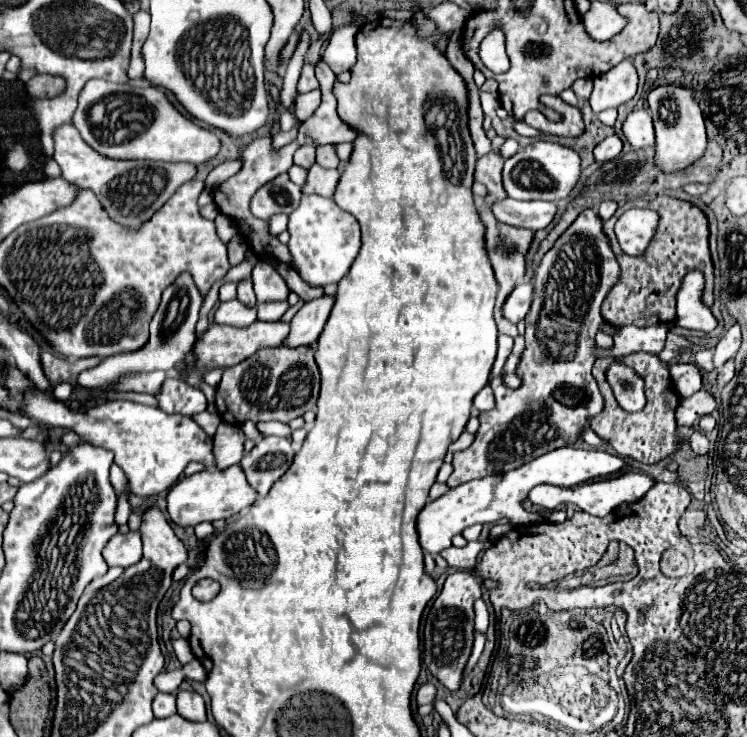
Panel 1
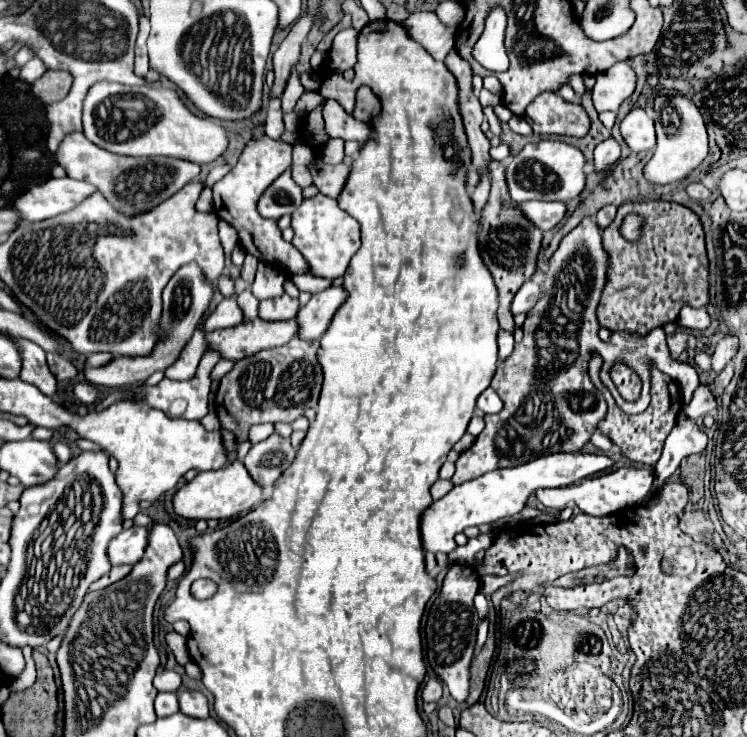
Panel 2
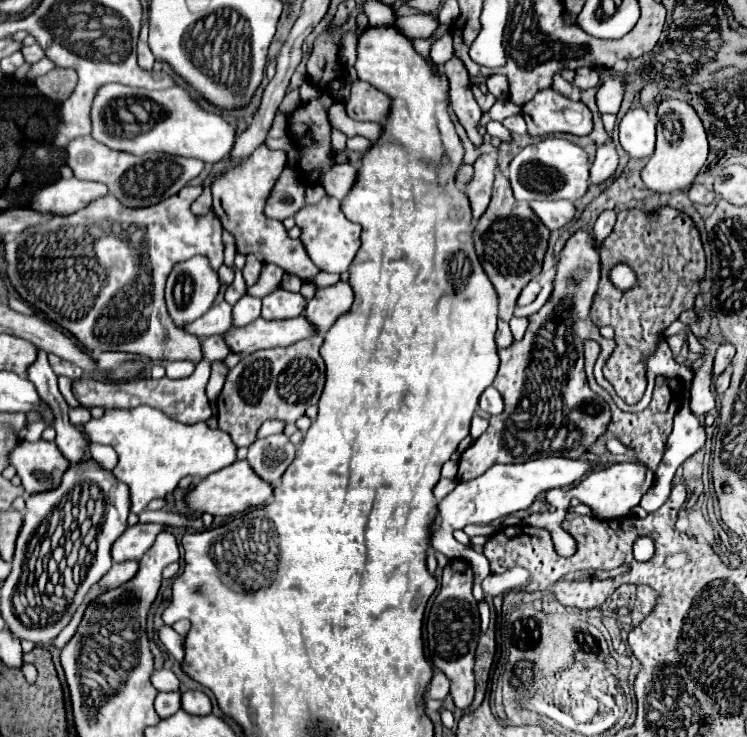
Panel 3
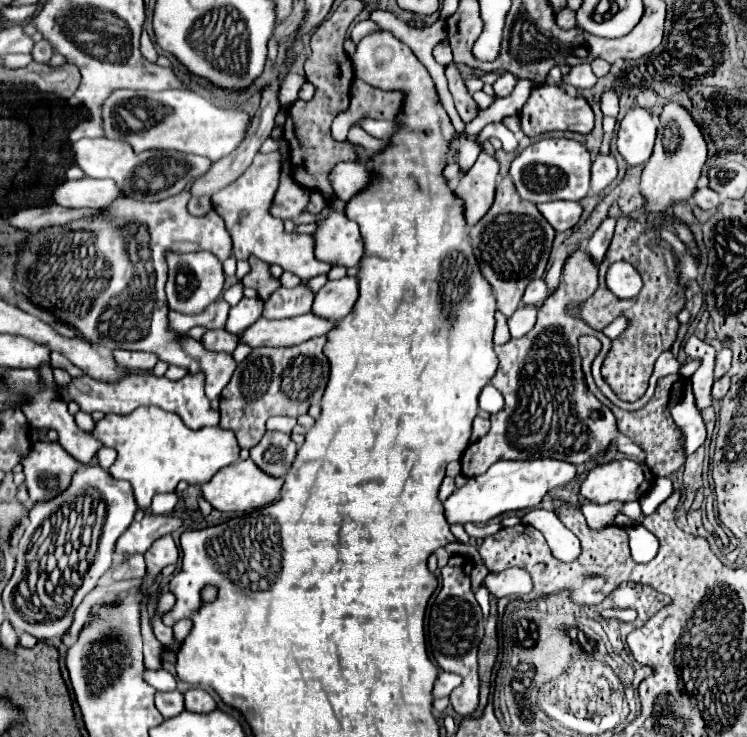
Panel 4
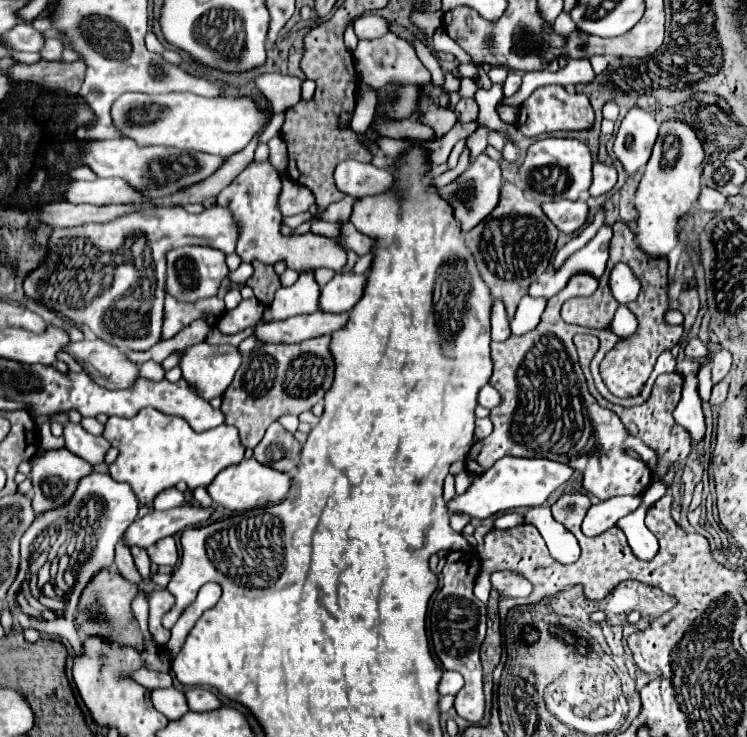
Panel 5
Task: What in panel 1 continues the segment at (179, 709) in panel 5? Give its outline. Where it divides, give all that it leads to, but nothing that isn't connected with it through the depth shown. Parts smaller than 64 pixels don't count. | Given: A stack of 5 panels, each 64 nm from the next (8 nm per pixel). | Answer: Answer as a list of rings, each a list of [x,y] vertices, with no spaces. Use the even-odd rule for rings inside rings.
[[[158,694],[154,698],[154,718],[168,718],[172,714],[176,714],[176,696],[174,694]]]

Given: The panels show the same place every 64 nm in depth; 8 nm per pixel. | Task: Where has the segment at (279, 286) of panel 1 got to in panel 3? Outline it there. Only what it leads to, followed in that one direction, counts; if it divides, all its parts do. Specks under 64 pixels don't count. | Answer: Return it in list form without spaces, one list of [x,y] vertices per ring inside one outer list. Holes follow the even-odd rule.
[[[264,264],[258,282],[248,288],[248,294],[256,298],[268,296],[272,290],[278,290],[280,288],[282,276],[284,276],[284,270],[282,268],[276,268],[274,264]]]

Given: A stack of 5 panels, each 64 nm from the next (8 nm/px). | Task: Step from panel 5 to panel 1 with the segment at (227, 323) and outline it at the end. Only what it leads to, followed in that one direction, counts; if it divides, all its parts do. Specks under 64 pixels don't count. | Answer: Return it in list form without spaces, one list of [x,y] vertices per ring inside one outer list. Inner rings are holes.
[[[246,278],[246,280],[240,280],[238,282],[238,300],[252,306],[256,304],[256,296],[254,296],[254,288],[252,288],[252,278]]]

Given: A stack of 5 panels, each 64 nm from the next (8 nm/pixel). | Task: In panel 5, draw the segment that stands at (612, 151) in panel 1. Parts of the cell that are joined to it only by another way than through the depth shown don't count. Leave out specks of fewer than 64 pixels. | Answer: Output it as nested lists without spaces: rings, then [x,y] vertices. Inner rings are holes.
[[[594,162],[594,180],[592,180],[592,186],[590,186],[590,196],[600,196],[600,194],[606,194],[612,190],[612,186],[616,184],[616,178],[618,178],[618,172],[612,164],[604,164],[604,162]]]

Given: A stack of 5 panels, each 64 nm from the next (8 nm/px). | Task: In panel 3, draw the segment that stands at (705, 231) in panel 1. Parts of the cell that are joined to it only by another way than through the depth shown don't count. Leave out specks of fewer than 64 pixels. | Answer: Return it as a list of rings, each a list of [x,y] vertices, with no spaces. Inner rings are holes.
[[[660,206],[654,212],[638,208],[620,210],[612,232],[600,244],[600,258],[602,278],[590,316],[596,326],[612,326],[618,344],[604,366],[604,376],[626,404],[636,404],[647,386],[644,358],[655,351],[656,336],[678,320],[682,310],[696,306],[706,272],[706,256],[694,220],[682,210]],[[616,264],[630,266],[636,272],[638,284],[628,290],[614,288],[608,274]]]

